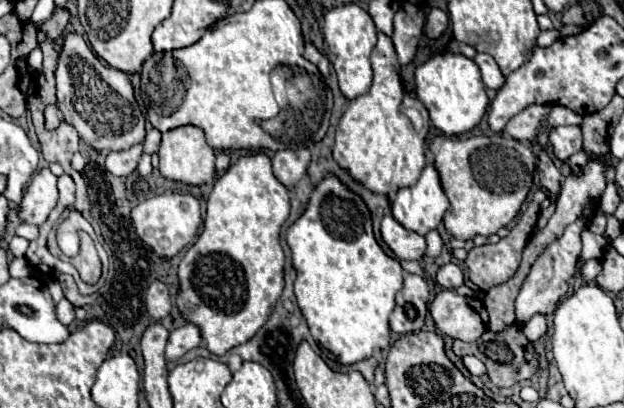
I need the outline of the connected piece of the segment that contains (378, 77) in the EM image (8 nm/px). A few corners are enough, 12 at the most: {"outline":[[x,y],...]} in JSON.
{"outline":[[379,33],[371,89],[337,125],[333,159],[371,191],[409,187],[429,125],[403,113],[401,65]]}

